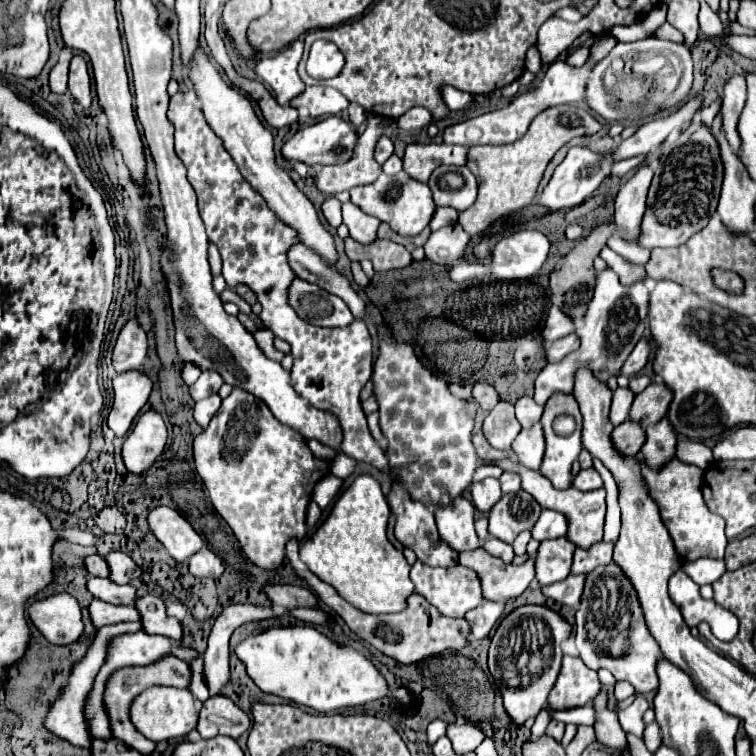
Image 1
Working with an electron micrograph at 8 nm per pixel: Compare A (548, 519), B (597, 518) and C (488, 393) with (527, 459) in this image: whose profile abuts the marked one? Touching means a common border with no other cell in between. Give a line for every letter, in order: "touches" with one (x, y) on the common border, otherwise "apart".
A: apart
B: touches (526, 467)
C: apart

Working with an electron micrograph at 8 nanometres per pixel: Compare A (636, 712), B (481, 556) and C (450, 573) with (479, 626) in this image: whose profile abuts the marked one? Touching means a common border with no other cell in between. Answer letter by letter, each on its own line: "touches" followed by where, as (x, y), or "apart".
A: apart
B: touches (495, 600)
C: touches (474, 607)

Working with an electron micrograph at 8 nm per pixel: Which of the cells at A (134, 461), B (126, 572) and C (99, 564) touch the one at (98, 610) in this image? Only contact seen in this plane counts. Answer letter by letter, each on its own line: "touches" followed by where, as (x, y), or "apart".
A: apart
B: apart
C: apart

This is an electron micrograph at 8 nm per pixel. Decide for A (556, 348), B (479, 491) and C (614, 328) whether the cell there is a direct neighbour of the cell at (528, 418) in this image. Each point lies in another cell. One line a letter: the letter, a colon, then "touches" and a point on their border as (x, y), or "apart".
A: apart
B: apart
C: touches (536, 401)

